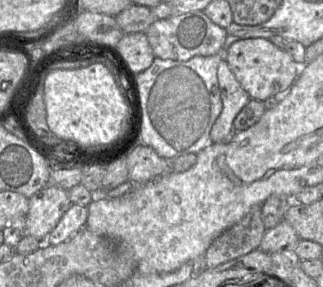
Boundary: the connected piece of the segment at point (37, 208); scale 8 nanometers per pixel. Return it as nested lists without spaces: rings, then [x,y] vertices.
[[[45,186],[29,198],[29,210],[26,215],[26,234],[38,240],[46,240],[72,203],[68,190]]]

